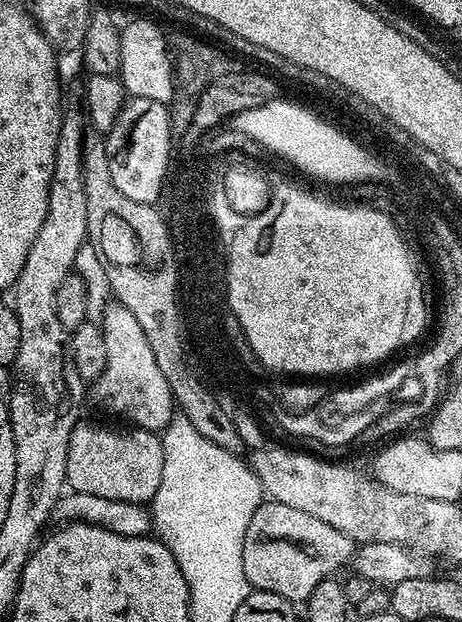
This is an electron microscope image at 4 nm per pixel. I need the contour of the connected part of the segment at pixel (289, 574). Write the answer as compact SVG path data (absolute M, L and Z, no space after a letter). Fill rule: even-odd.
M267 500L259 507L247 529L243 549L245 576L247 583L256 590L273 592L289 599L293 604L303 604L306 603L309 592L313 592L313 588L317 588L321 580L332 577L339 572L335 570L352 561L356 549L356 543L349 536L337 532L333 524L325 524L325 520L317 520L317 516L309 516L298 508L289 508L289 504Z

